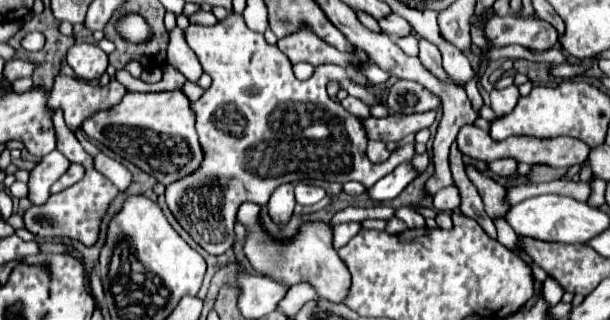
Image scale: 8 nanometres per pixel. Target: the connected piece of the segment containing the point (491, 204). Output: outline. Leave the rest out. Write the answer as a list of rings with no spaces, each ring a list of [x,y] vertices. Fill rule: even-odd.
[[[471,164],[465,166],[465,172],[467,172],[469,180],[475,184],[475,188],[479,190],[487,214],[489,214],[491,218],[495,218],[495,216],[505,216],[505,210],[509,208],[509,204],[503,202],[503,198],[505,198],[505,188],[503,188],[501,184],[497,184],[489,174],[479,172],[479,170],[477,170],[475,166],[471,166]]]

